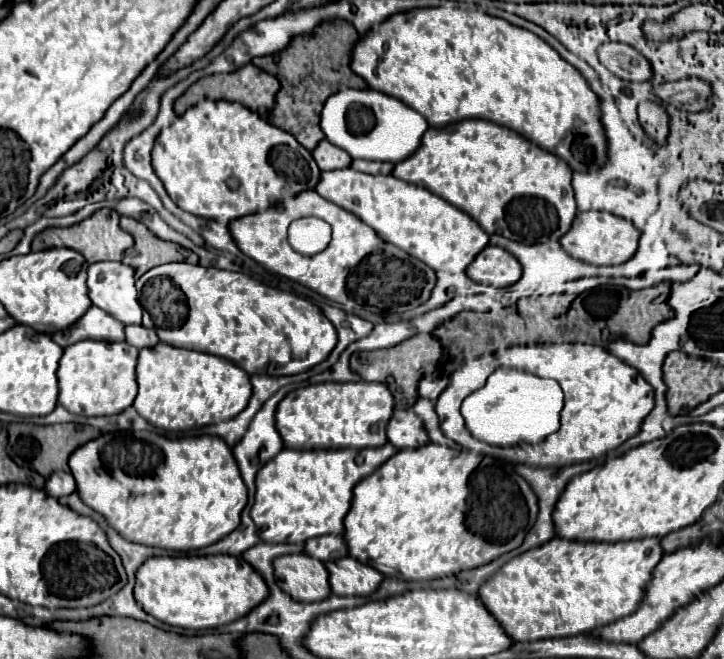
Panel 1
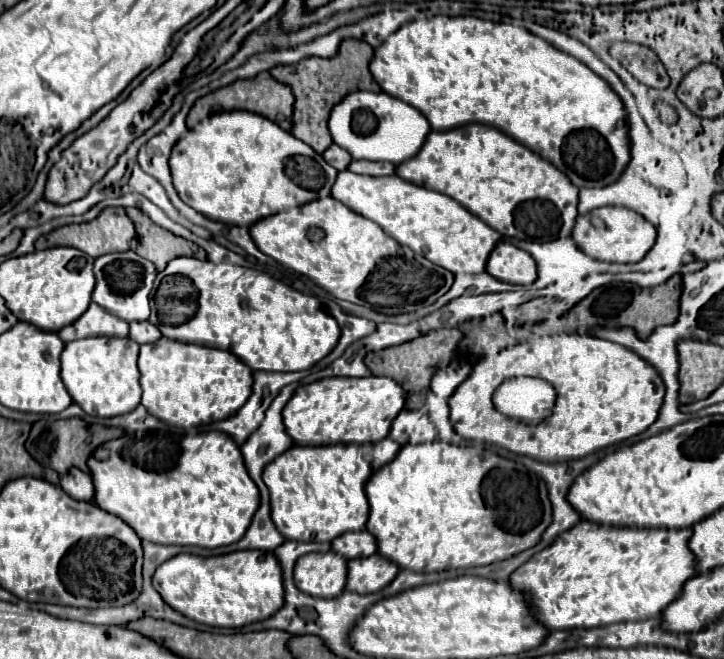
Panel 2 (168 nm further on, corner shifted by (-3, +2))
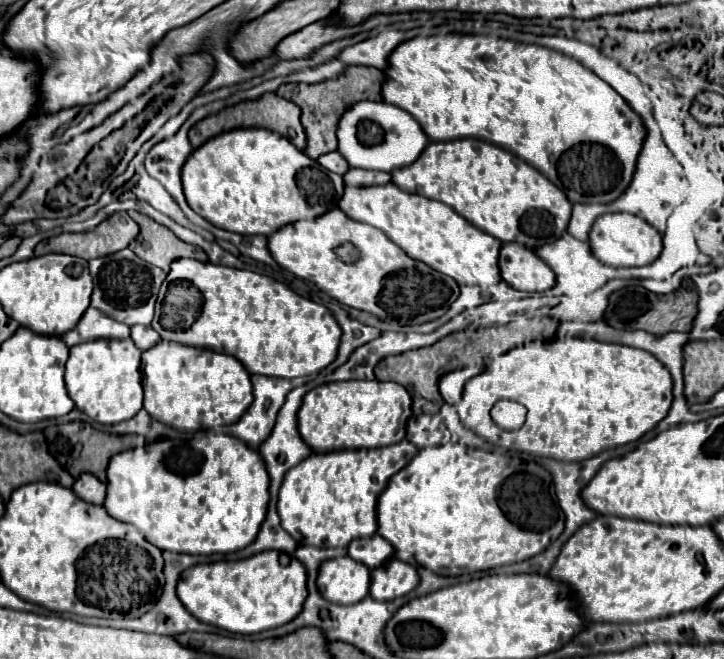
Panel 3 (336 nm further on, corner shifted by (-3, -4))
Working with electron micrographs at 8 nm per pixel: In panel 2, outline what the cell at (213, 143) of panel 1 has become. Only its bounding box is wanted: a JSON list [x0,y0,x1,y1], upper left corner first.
[169,110,337,226]

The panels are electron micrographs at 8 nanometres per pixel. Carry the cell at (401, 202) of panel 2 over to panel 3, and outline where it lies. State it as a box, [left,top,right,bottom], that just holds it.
[339,182,501,288]

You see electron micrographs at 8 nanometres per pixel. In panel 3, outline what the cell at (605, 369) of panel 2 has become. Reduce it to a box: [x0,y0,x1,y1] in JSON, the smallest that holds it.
[461,338,673,462]

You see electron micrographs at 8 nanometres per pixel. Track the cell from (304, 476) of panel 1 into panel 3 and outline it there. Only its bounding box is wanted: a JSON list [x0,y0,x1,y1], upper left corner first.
[279,440,417,548]

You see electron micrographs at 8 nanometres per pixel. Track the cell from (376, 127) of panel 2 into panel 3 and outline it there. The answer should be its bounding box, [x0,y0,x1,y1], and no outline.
[337,102,429,172]

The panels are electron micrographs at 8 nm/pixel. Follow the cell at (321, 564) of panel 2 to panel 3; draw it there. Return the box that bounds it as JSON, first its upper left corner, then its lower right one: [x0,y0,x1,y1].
[317,556,371,604]

